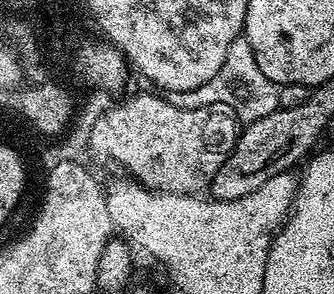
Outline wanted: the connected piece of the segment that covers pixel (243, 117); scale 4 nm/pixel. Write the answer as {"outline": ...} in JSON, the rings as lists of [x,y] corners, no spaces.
{"outline":[[[238,38],[226,49],[226,61],[222,61],[222,69],[206,81],[206,85],[198,85],[198,89],[189,91],[169,91],[166,98],[170,105],[178,109],[194,109],[195,107],[227,107],[241,124],[247,125],[262,117],[270,117],[280,107],[277,84],[273,83],[262,69],[258,69],[258,61],[254,61],[254,49],[250,49],[250,41]]]}

